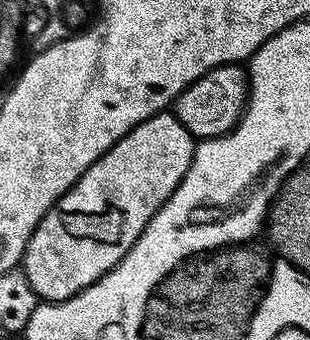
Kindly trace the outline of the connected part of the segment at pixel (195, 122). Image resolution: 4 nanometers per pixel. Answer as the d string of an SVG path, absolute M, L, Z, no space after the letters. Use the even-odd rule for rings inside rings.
M241 65L217 66L204 72L204 76L200 76L195 82L188 84L188 88L178 93L178 99L172 103L172 113L196 140L219 138L222 134L229 134L242 121L242 114L246 111L246 100L249 97L250 80L247 71Z

